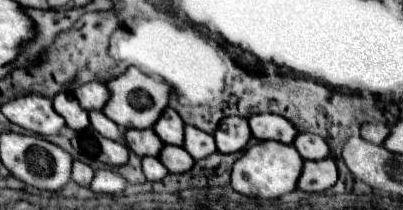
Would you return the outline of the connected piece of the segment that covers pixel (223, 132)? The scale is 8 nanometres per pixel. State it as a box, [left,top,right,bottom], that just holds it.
[214,116,250,154]

